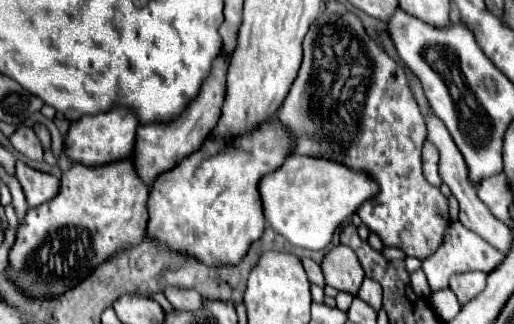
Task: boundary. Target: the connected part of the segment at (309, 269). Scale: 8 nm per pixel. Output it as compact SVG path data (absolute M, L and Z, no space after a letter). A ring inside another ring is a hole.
M302 257L302 265L304 265L304 269L306 269L306 275L308 275L310 283L316 283L316 285L324 287L324 277L322 277L320 265L318 265L314 259L310 259L310 257Z

